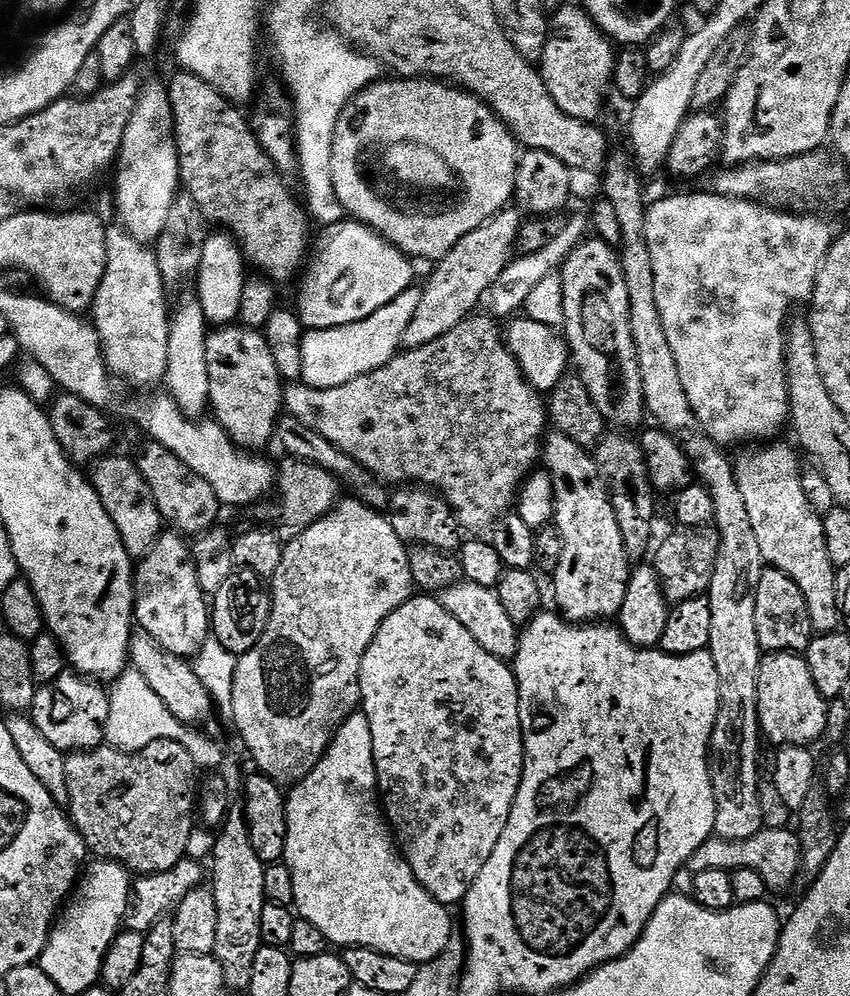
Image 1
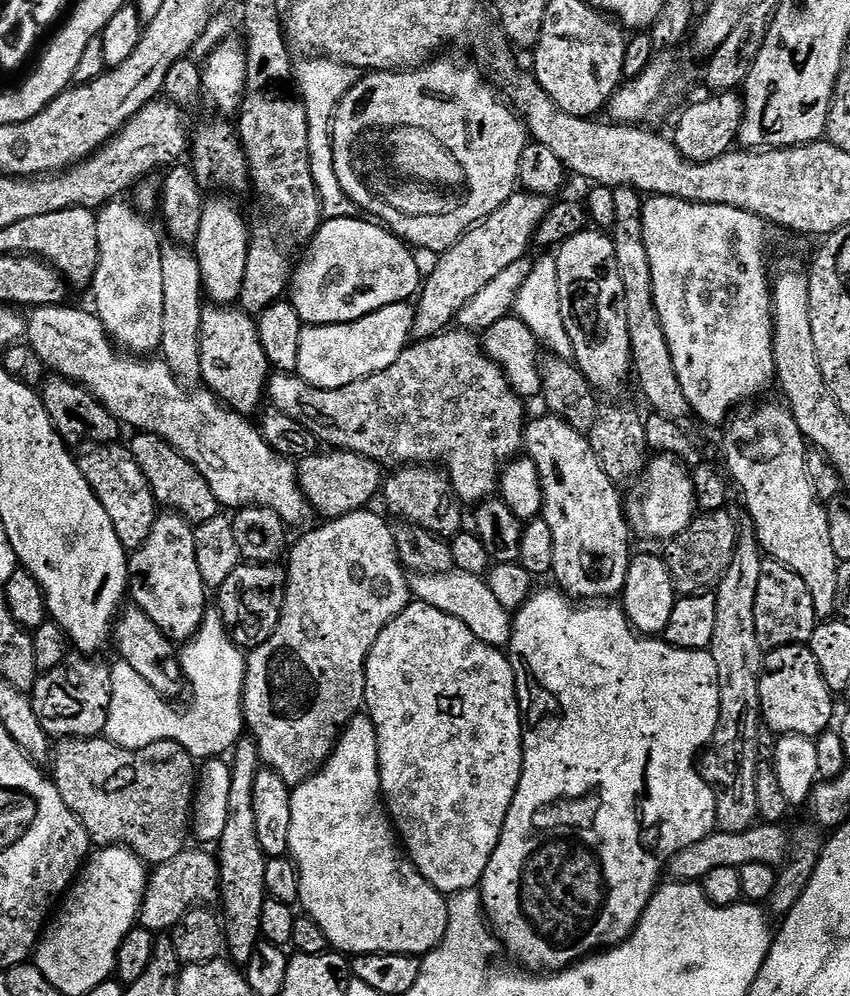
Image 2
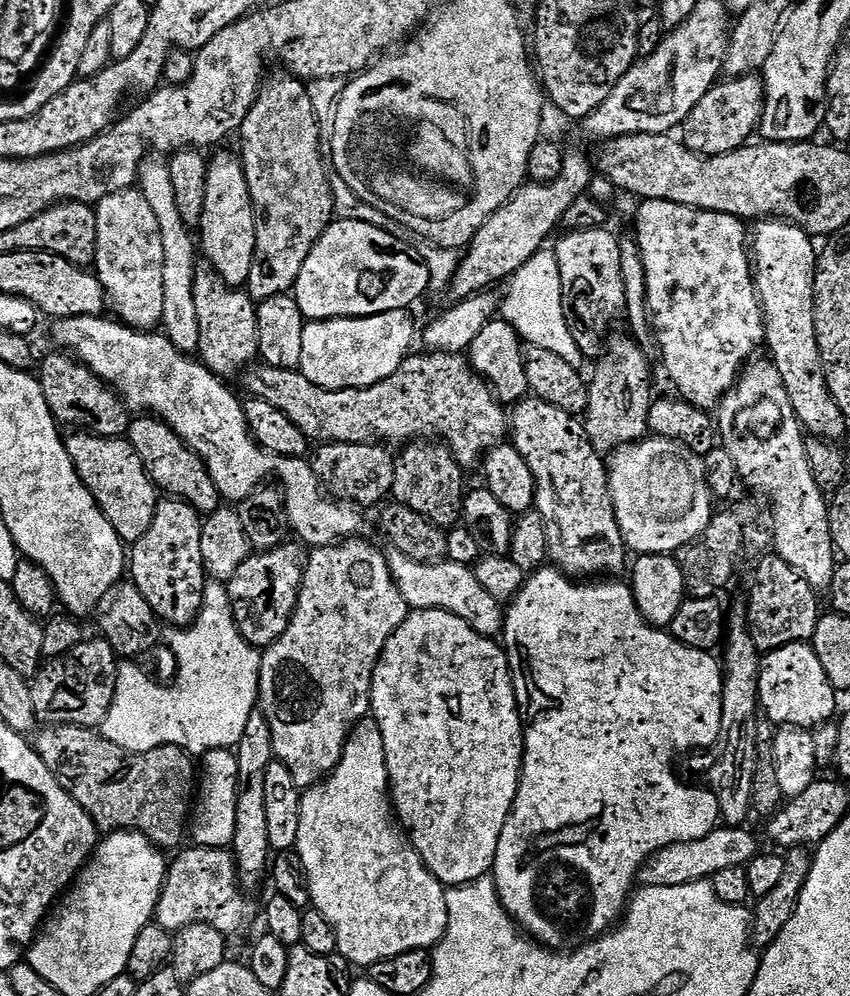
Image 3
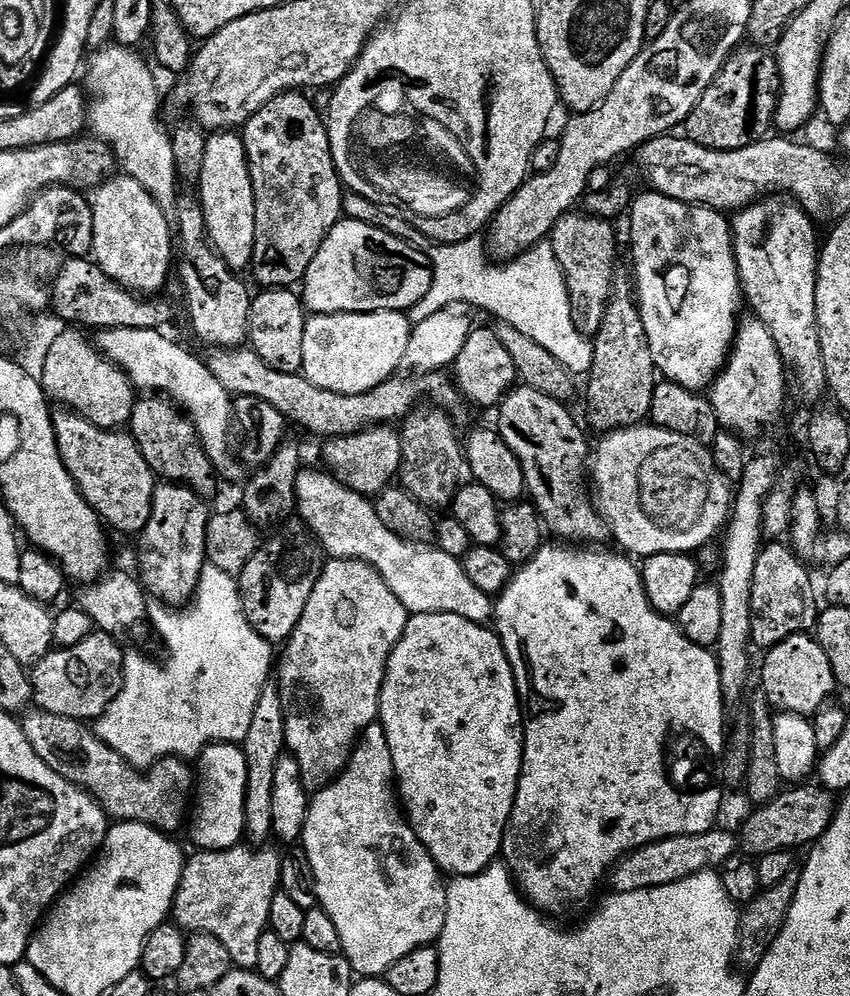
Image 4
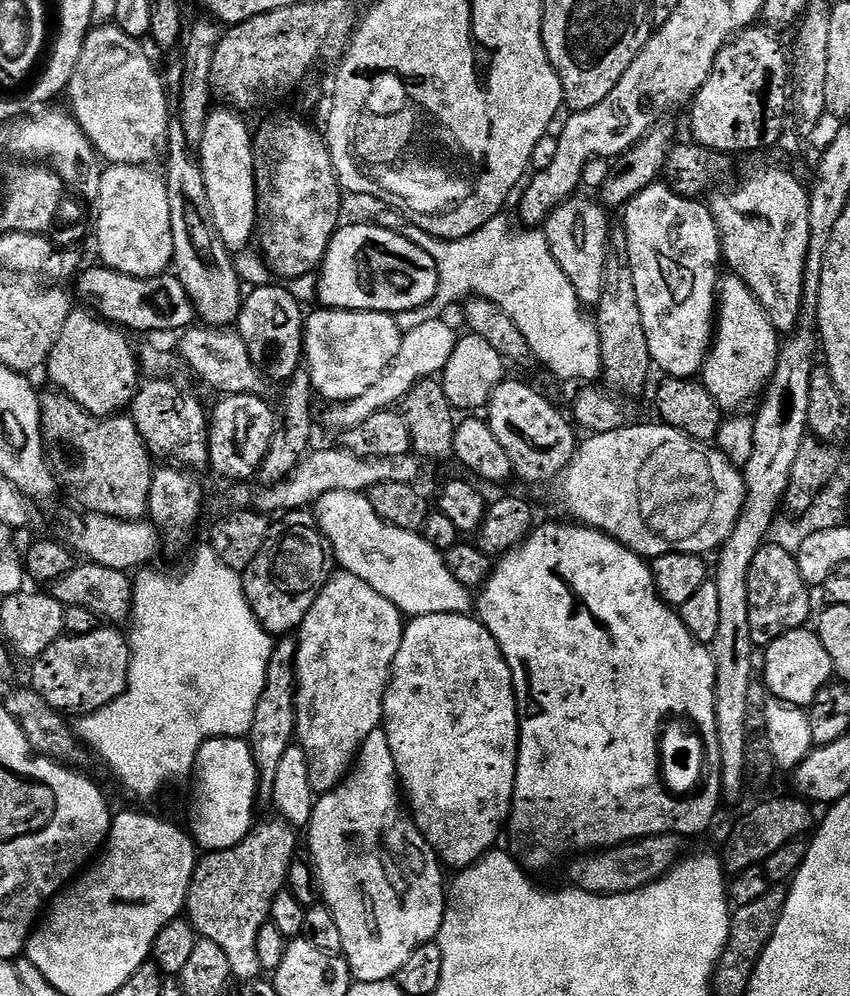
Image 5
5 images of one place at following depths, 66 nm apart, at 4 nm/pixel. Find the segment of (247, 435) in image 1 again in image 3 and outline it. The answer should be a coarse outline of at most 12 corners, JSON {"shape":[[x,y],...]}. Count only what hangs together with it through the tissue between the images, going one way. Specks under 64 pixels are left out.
{"shape":[[197,267],[198,359],[215,376],[257,363],[258,304]]}

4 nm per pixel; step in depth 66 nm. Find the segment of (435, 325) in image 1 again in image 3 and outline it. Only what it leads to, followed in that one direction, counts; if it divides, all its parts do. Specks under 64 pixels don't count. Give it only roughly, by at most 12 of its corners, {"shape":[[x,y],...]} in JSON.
{"shape":[[564,157],[479,228],[450,285],[468,299],[511,278],[587,193],[594,164]]}

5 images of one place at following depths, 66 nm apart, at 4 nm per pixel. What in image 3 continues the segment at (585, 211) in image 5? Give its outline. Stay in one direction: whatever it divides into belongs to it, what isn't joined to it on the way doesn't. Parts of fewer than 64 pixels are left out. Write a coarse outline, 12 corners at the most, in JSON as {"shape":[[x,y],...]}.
{"shape":[[602,227],[554,245],[566,326],[603,353],[626,302],[620,240]]}

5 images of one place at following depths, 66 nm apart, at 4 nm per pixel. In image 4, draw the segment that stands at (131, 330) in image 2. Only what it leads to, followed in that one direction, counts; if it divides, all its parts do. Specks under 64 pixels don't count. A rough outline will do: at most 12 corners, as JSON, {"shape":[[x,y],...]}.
{"shape":[[123,174],[91,193],[91,255],[129,292],[156,294],[174,228]]}

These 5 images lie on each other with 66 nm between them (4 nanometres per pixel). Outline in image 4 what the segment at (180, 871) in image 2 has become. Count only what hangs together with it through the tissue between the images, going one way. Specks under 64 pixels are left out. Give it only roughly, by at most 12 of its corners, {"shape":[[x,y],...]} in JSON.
{"shape":[[281,853],[189,855],[171,919],[258,962]]}

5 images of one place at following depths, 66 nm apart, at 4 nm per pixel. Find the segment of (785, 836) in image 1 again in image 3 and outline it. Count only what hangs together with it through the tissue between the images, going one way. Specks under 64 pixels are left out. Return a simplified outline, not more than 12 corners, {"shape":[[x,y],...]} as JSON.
{"shape":[[718,826],[706,838],[658,850],[639,883],[686,886],[756,857],[744,826]]}

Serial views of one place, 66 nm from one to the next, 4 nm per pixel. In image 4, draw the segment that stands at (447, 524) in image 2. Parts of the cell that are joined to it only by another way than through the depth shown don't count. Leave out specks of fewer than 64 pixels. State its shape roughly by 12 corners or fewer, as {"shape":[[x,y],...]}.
{"shape":[[443,408],[399,429],[399,483],[429,510],[451,509],[466,472]]}

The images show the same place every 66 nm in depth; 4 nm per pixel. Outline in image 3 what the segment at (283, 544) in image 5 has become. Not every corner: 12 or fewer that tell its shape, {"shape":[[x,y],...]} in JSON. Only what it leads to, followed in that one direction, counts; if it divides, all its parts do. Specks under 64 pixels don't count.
{"shape":[[303,543],[249,554],[226,582],[234,622],[263,650],[286,634]]}

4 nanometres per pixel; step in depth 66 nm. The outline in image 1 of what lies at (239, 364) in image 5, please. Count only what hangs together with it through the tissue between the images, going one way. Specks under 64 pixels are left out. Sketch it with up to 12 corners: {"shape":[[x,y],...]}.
{"shape":[[487,314],[283,411],[495,525],[545,401]]}

